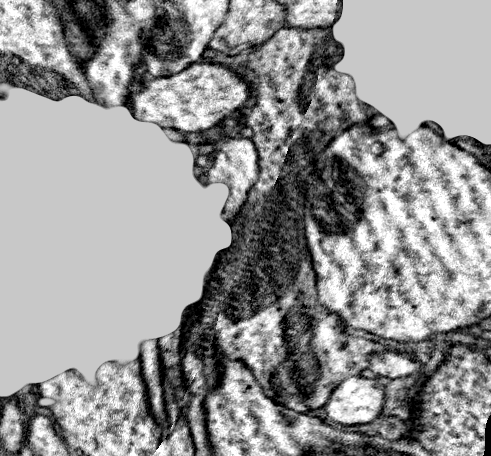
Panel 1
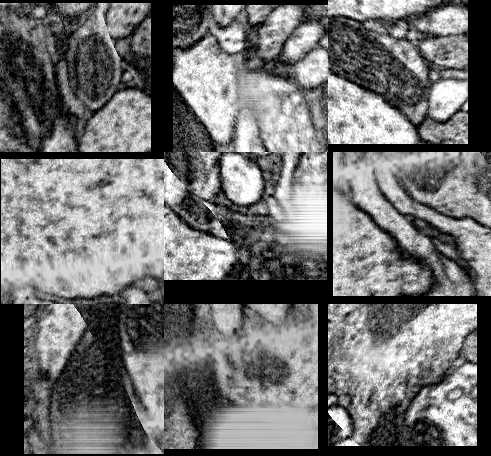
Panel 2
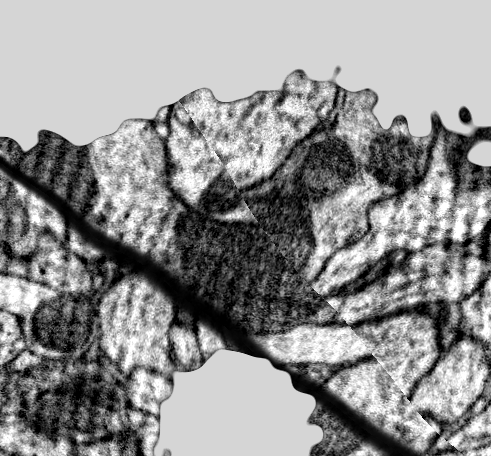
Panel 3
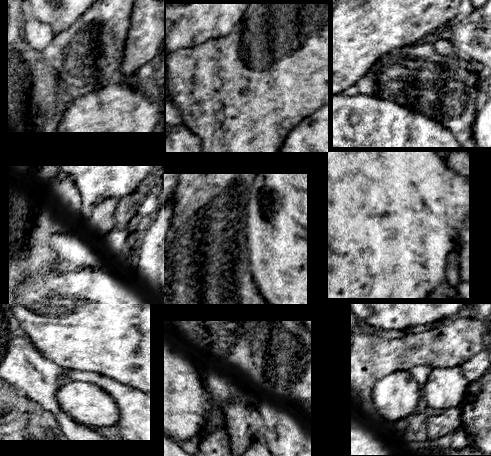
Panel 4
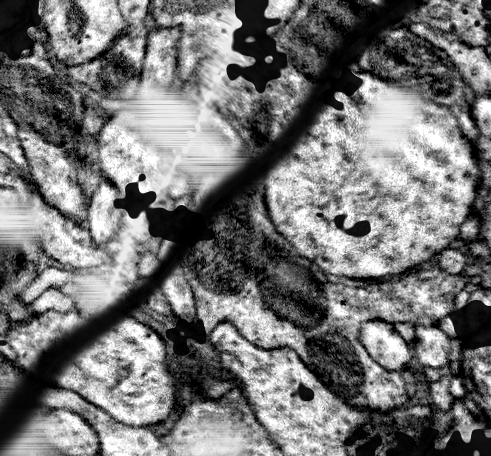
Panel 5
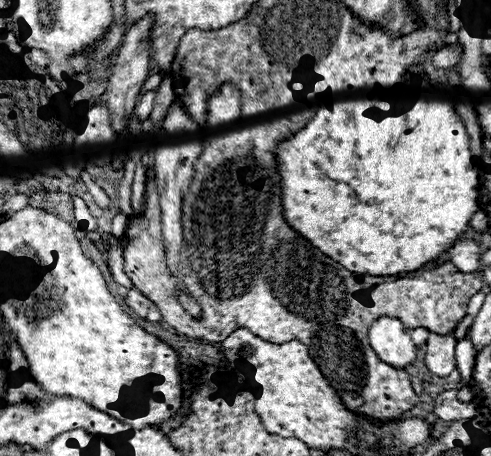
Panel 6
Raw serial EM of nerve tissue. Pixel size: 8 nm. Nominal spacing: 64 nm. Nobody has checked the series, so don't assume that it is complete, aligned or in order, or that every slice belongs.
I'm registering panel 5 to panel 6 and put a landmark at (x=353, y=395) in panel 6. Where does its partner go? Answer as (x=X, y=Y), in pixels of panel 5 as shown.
(x=356, y=404)

